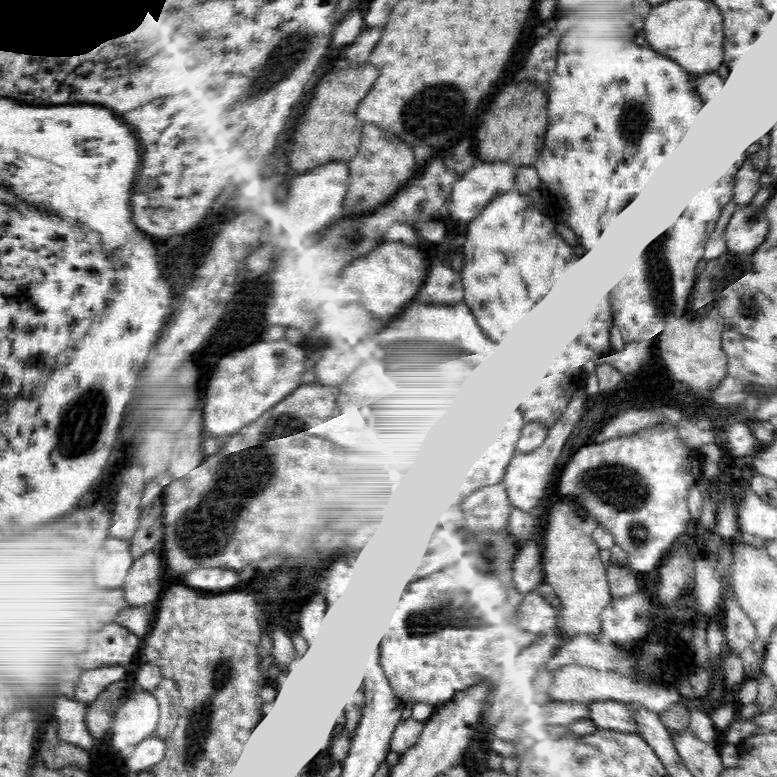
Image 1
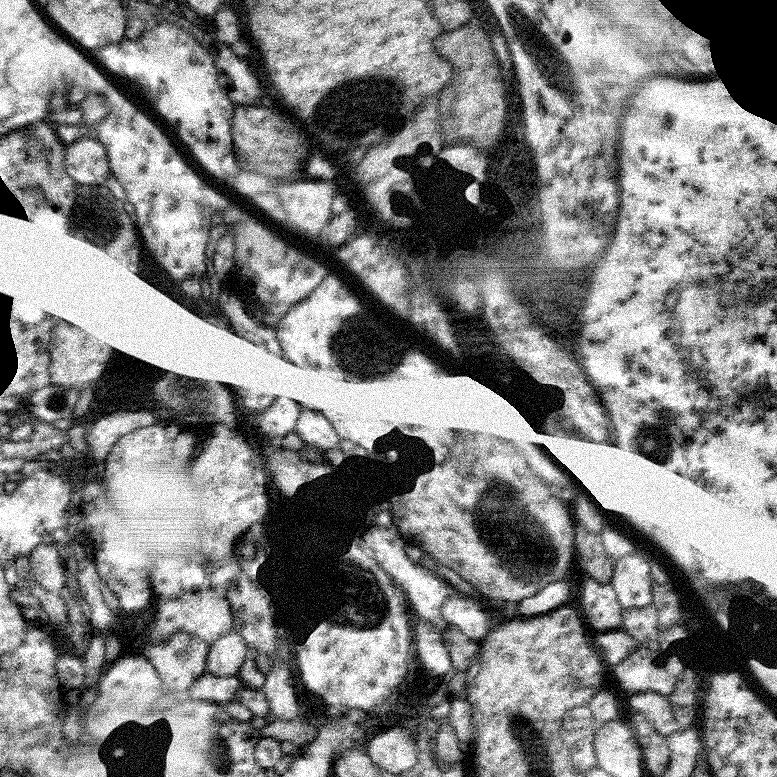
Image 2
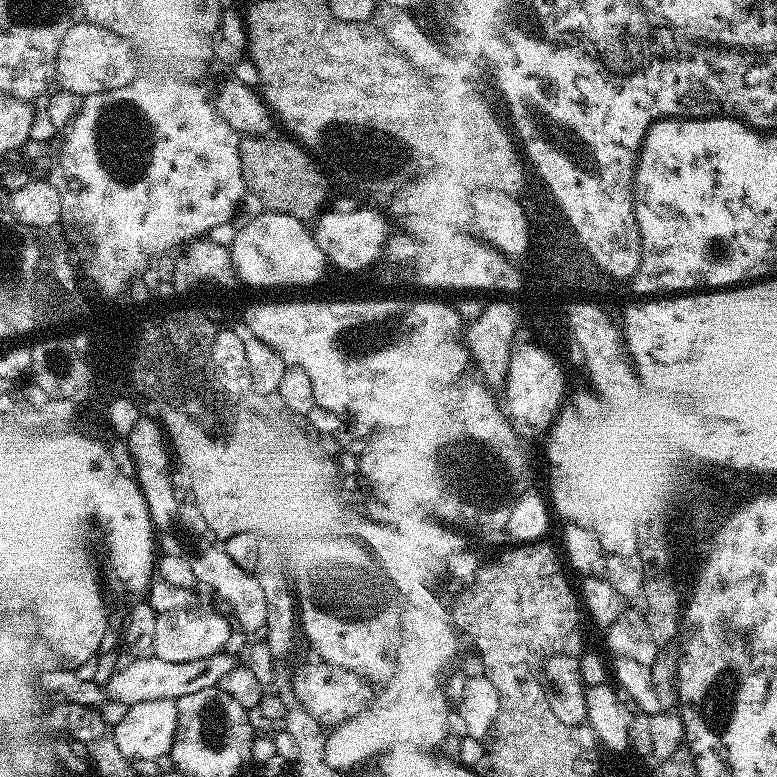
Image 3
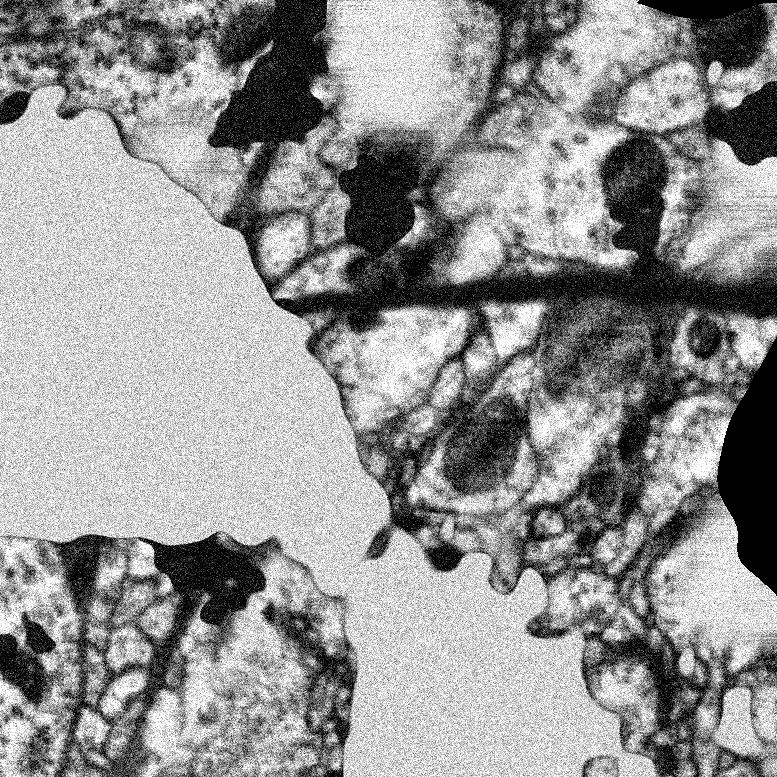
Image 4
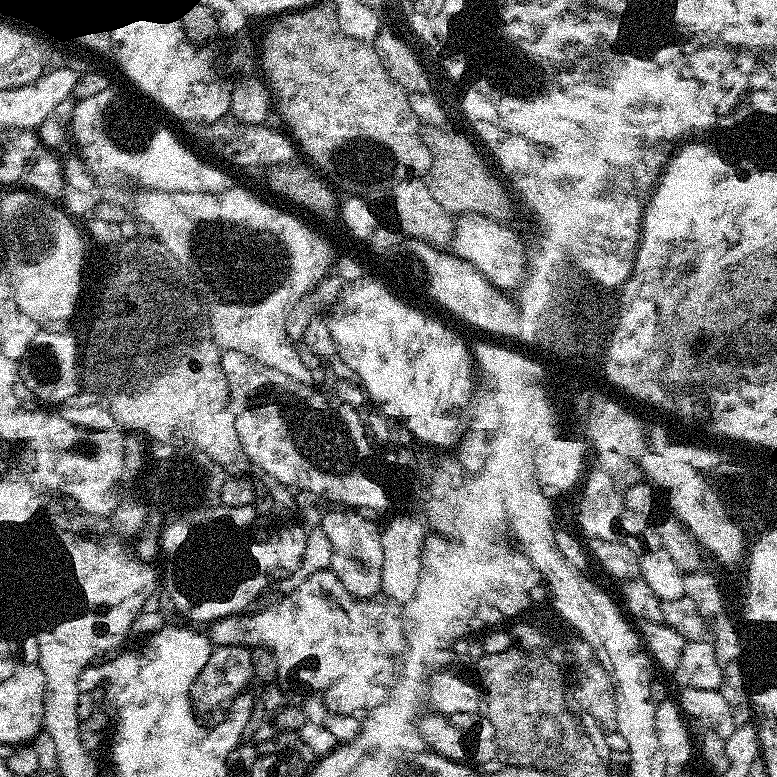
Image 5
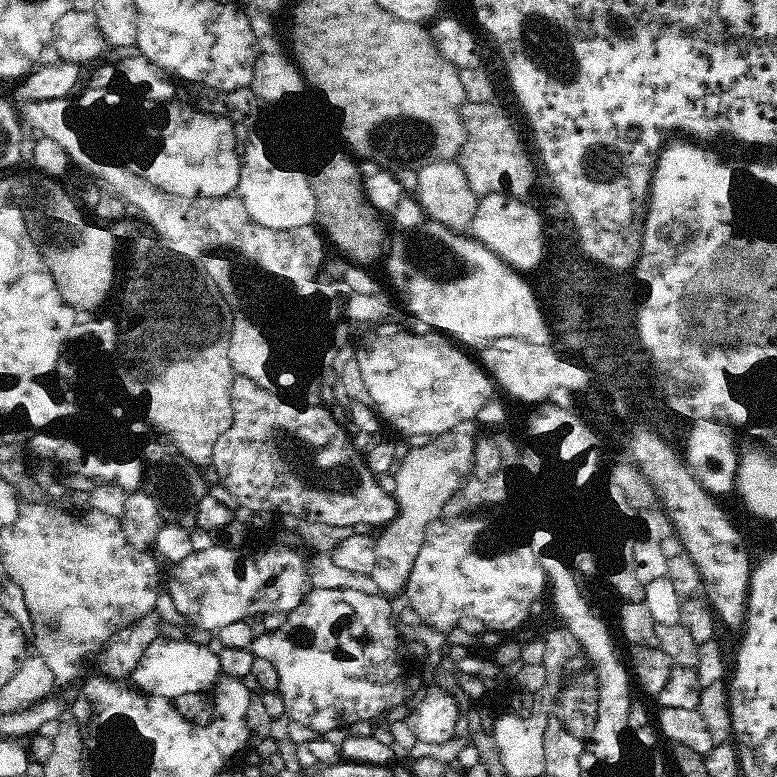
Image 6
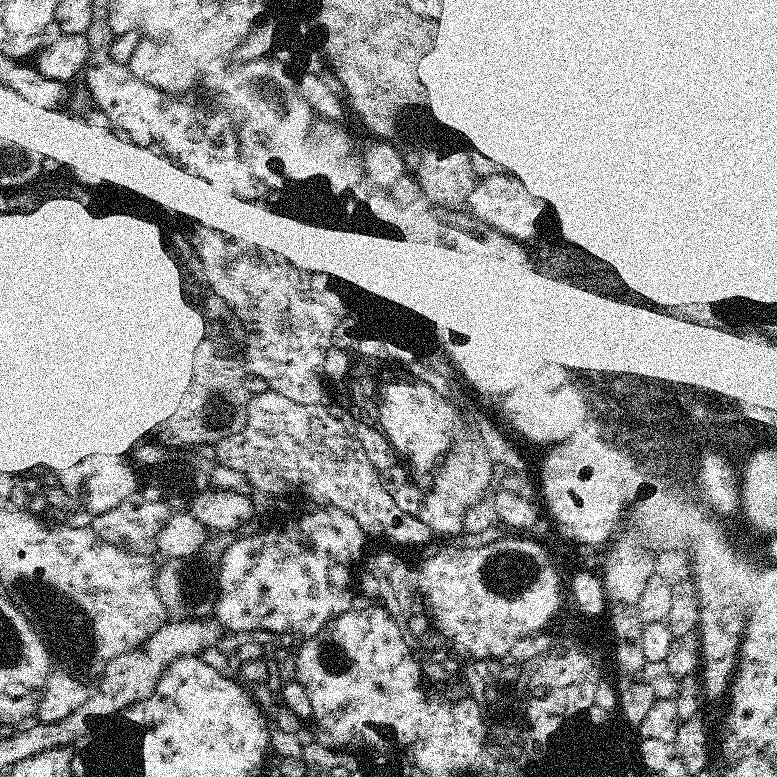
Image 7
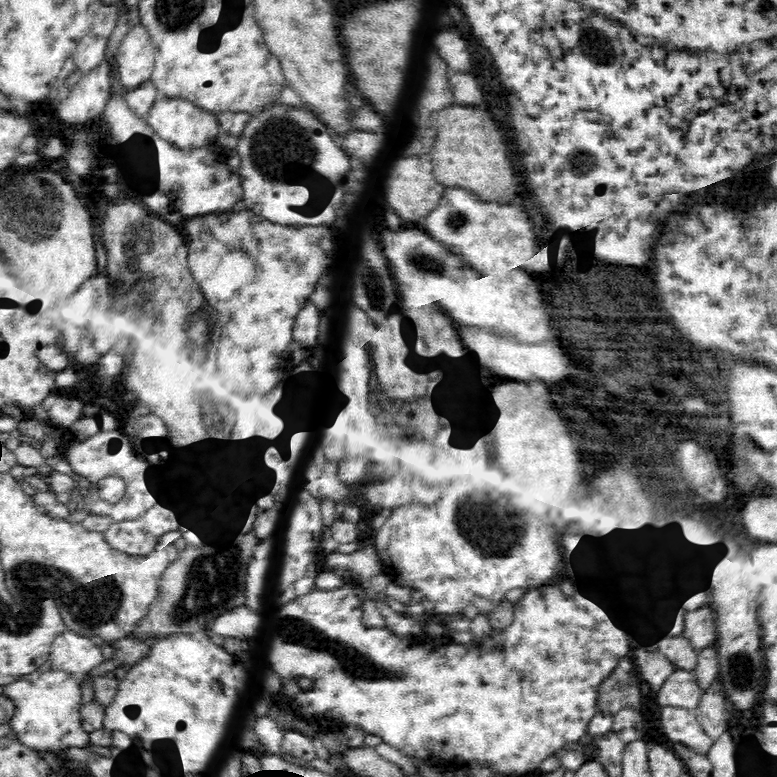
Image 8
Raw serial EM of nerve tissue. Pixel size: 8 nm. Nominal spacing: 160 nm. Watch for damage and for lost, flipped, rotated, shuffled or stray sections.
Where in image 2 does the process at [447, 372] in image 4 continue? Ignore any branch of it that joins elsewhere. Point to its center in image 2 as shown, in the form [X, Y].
[316, 430]

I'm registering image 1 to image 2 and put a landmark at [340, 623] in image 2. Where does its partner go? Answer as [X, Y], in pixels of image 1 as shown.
[452, 624]

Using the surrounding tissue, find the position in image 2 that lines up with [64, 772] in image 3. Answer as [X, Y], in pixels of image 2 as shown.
[69, 775]

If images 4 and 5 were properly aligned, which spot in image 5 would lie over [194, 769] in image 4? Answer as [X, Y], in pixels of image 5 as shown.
[614, 756]

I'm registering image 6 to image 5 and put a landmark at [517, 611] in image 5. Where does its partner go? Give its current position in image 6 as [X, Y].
[507, 623]

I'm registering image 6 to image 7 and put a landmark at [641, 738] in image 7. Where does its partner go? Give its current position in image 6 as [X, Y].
[665, 711]

